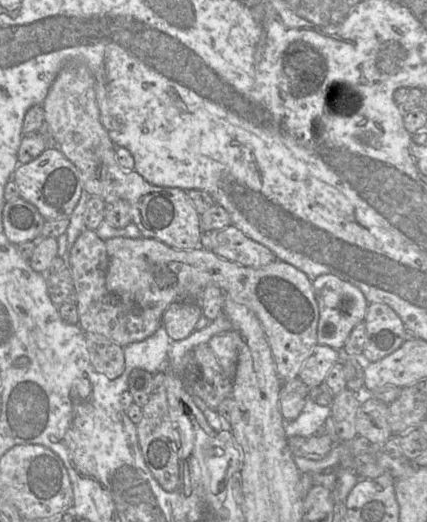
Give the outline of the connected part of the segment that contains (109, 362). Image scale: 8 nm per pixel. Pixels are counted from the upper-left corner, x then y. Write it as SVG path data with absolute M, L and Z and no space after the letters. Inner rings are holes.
M85 333L86 346L91 364L110 380L119 377L125 369L123 347L95 333Z

